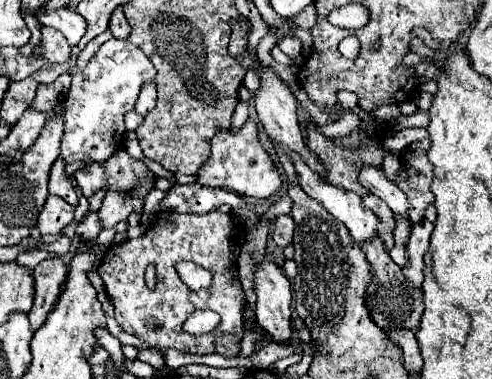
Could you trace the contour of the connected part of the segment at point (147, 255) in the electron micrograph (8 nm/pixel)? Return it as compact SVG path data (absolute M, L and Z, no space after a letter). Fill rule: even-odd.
M170 210L158 212L156 224L150 226L140 238L130 238L122 244L112 244L98 266L106 292L116 306L116 320L128 334L138 336L142 342L158 348L176 348L186 354L212 354L214 340L194 338L182 330L184 320L198 308L212 308L222 316L222 322L212 332L236 334L242 338L242 310L246 306L246 294L242 290L238 270L232 266L232 240L234 222L230 212L212 210L208 214L176 214ZM190 260L212 274L212 284L206 290L190 290L178 276L176 264ZM148 264L156 264L156 286L148 290L144 270ZM154 318L156 326L146 326L146 320Z

